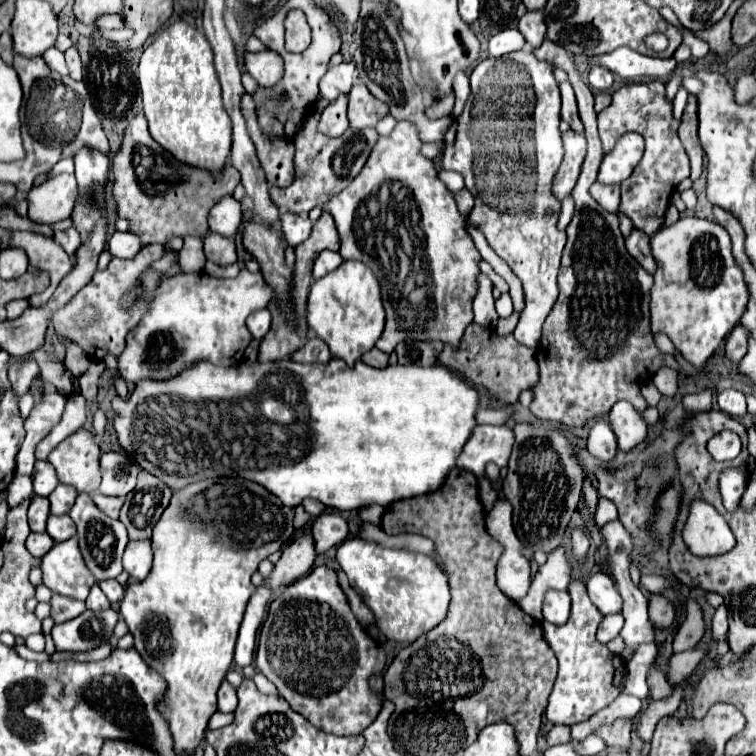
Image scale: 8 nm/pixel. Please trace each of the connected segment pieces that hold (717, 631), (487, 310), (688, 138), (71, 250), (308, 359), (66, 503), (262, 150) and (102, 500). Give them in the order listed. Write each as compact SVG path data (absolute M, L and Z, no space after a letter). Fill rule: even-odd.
M720 605L712 617L712 633L716 639L722 639L728 631L728 607Z
M480 273L478 283L480 283L480 289L478 289L478 295L474 299L474 321L478 325L484 325L488 329L494 329L496 327L496 321L498 321L498 313L494 309L492 281L484 273Z
M696 95L688 97L688 105L680 119L678 135L690 157L690 167L692 167L690 179L696 181L702 175L702 163L704 163L704 151L698 141L698 99L696 99Z
M70 227L70 229L66 229L66 231L56 231L56 233L54 233L54 241L56 241L58 245L62 245L68 255L74 255L76 249L80 247L80 233L78 233L74 227Z
M312 337L304 345L304 349L298 349L298 353L292 353L292 359L300 363L316 363L316 361L330 361L332 355L328 351L328 345L324 345L322 339Z
M58 485L52 495L48 497L50 501L50 513L52 515L66 515L68 509L72 507L72 501L76 499L76 489L70 485Z
M250 93L242 97L242 115L248 125L248 133L256 145L256 155L264 167L266 181L276 187L288 187L294 181L294 144L292 141L268 139L256 121L254 101Z
M94 493L94 495L92 495L92 501L94 501L96 507L100 507L108 517L118 519L118 513L120 513L120 507L122 507L122 499L118 499L118 497L106 497L106 495L102 495L102 493Z

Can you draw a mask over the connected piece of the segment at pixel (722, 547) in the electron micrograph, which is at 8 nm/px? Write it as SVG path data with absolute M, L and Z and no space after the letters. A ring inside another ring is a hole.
M694 501L684 525L684 543L698 557L716 557L734 549L736 539L722 515L706 501Z

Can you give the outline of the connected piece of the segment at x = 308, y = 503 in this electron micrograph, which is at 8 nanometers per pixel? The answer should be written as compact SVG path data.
M304 499L304 501L302 501L302 505L304 505L304 509L312 515L312 519L316 519L316 517L318 517L318 515L322 515L324 511L328 511L328 507L326 507L324 503L316 501L316 499Z

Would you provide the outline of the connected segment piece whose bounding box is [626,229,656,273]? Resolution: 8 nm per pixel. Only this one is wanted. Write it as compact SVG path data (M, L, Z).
M634 229L632 235L626 239L626 249L648 273L656 271L656 259L652 257L650 237L646 233L640 233L638 229Z

